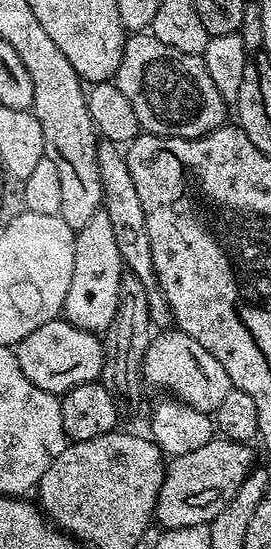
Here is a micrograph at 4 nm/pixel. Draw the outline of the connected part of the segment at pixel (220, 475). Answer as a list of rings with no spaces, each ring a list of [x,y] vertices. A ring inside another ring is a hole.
[[[215,439],[204,443],[196,451],[188,451],[188,455],[173,458],[166,466],[164,481],[154,507],[154,521],[163,530],[195,527],[214,521],[228,503],[240,491],[240,483],[255,468],[253,448],[242,445],[239,441]]]

